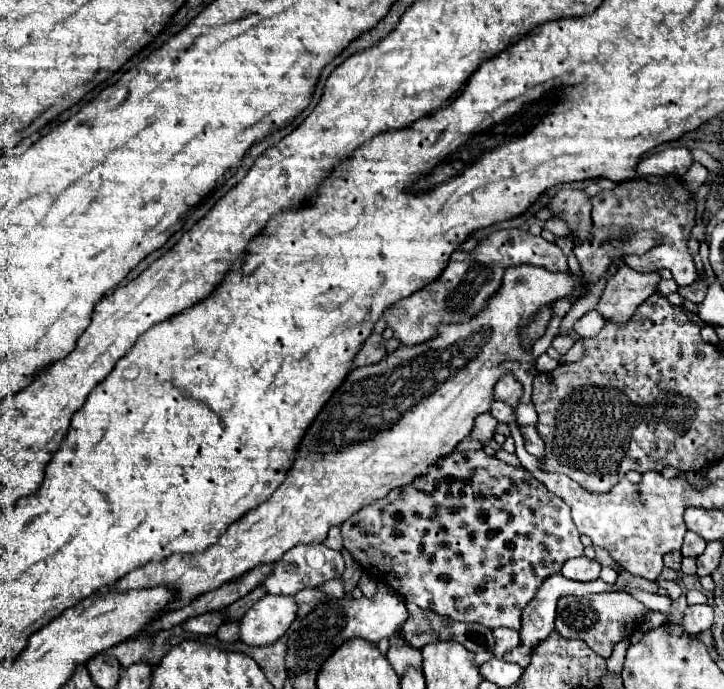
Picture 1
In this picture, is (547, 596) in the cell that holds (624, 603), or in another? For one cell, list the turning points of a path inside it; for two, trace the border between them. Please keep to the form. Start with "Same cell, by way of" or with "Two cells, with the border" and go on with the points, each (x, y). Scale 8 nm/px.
Two cells, with the border (555, 631), (555, 622), (557, 619), (557, 604), (561, 596), (584, 596), (591, 594), (602, 594), (605, 592), (625, 591), (639, 600)

